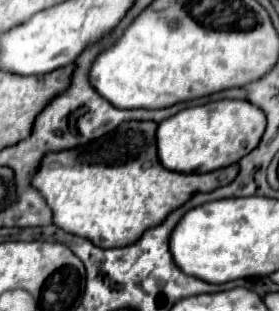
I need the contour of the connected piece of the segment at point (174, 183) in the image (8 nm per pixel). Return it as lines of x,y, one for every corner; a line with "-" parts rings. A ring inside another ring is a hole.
123,122
117,130
111,134
93,140
85,146
53,152
47,154
33,176
33,186
43,194
45,202
53,210
53,222
75,236
91,240
99,248
121,248
137,242
145,230
161,224
173,210
183,206
189,198
196,193
207,193
225,186
235,180
239,166
227,166
221,170
209,173
182,173
171,172
161,166
157,158
157,146
155,146
155,122

